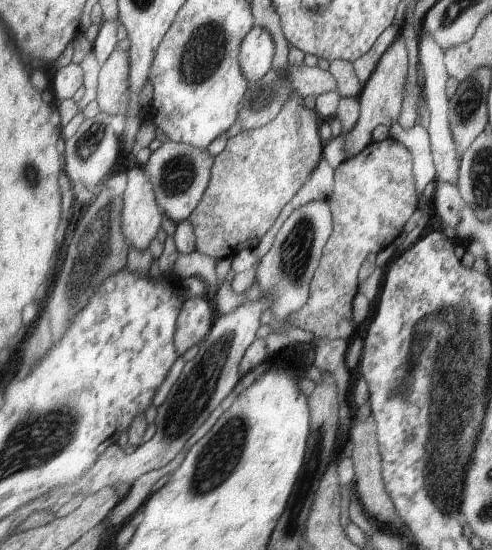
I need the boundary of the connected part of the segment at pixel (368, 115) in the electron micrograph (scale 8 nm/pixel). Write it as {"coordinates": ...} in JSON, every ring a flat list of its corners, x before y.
{"coordinates":[[400,33,389,50,384,52,373,76,364,84,359,96,361,108,357,124,348,133,343,134,348,159,365,150,365,147,373,142,372,136,378,126,391,128,395,123,399,123,401,111,404,109,405,86,410,75,412,72,409,70,409,50,405,46,405,38]]}

